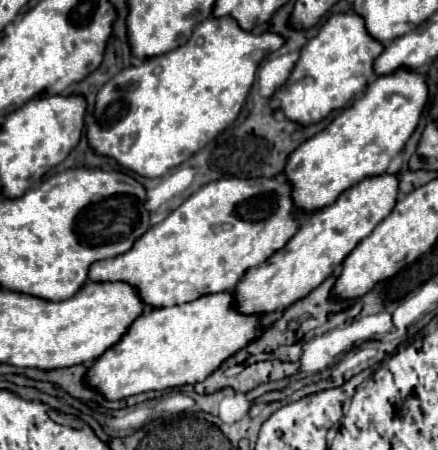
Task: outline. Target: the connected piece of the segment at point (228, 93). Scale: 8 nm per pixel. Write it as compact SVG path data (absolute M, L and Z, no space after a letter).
M208 17L202 21L190 41L174 51L146 59L138 67L128 67L112 77L96 97L94 119L88 123L88 141L100 155L114 157L122 167L146 175L162 177L166 171L178 167L200 151L210 139L224 131L240 115L244 101L252 89L258 57L270 51L278 51L284 45L284 37L278 33L254 35L244 31L234 17Z

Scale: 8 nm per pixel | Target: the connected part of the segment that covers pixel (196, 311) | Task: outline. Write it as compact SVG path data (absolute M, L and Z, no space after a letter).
M232 291L214 293L214 295L202 295L196 301L174 305L174 307L162 307L162 309L150 309L144 315L140 315L126 335L110 347L88 371L88 383L96 387L100 393L106 395L110 401L118 401L122 397L138 395L144 391L160 391L168 387L180 387L188 383L200 383L208 375L212 375L228 357L242 351L252 341L260 339L264 333L264 315L252 313L244 315L236 307L236 299Z

